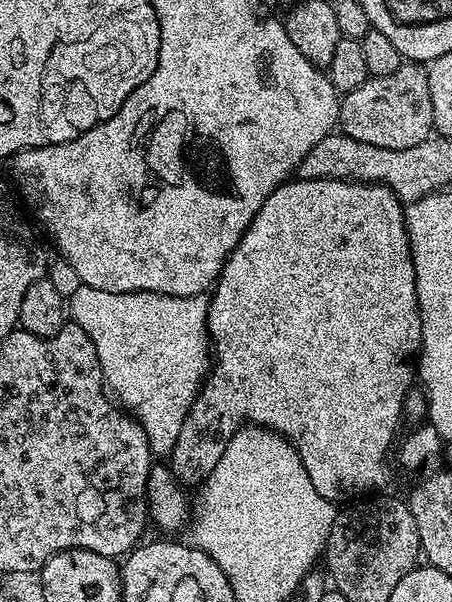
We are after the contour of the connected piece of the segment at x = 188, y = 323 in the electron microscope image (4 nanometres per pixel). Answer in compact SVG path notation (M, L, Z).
M81 284L79 291L67 298L67 313L72 324L83 327L91 343L95 343L95 355L99 355L108 392L137 418L149 440L149 450L158 458L168 458L175 447L175 439L179 439L179 427L183 427L183 419L193 406L211 365L207 327L209 297L203 293L180 297L162 293L95 291L95 287Z

